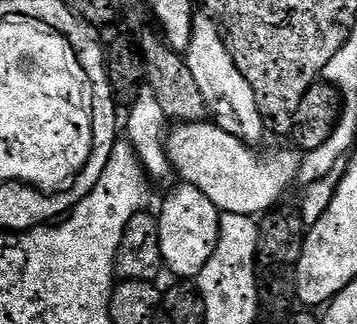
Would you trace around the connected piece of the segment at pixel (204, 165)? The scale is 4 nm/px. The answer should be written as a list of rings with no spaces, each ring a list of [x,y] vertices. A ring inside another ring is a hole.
[[[199,122],[197,124],[179,123],[169,129],[165,137],[166,154],[170,158],[170,167],[176,173],[178,180],[184,184],[196,186],[200,194],[208,197],[218,207],[219,213],[231,212],[232,214],[257,217],[265,214],[275,207],[274,204],[286,192],[286,187],[292,185],[298,178],[299,153],[274,152],[270,160],[262,161],[257,156],[255,149],[240,138],[228,134],[219,124],[213,122]]]

